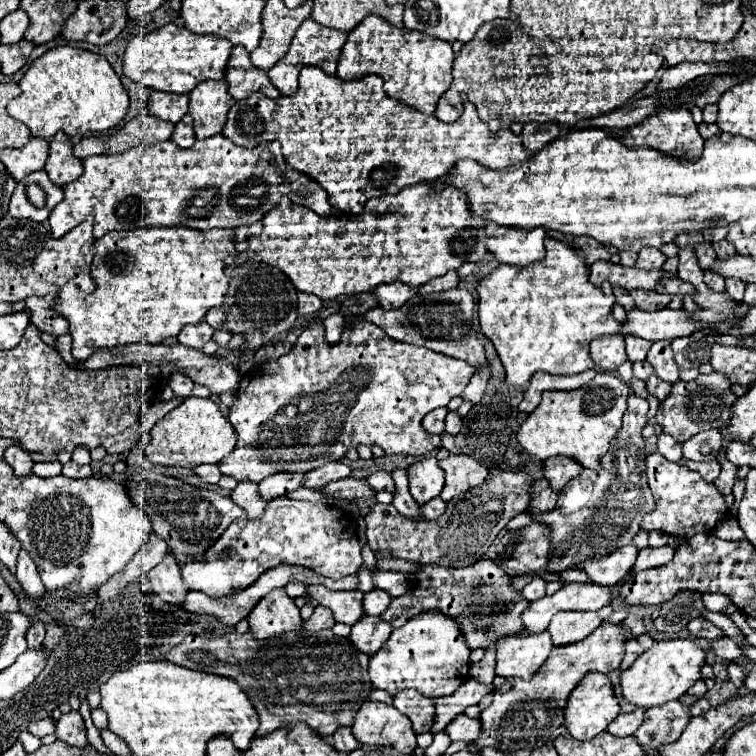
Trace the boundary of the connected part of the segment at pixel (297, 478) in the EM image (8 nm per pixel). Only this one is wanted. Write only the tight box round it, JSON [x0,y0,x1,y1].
[259,473,303,501]

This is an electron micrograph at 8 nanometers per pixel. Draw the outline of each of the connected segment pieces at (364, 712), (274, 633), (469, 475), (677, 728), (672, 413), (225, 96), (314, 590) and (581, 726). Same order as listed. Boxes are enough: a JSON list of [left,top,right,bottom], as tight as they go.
[[351,701,417,755],[249,589,303,639],[439,455,489,501],[635,701,689,749],[657,371,737,443],[189,81,235,139],[307,585,363,625],[565,673,621,741]]

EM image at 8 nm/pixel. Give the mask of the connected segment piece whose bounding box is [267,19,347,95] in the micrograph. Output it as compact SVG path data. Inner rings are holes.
M307 19L297 29L297 35L293 37L293 43L289 47L289 53L281 61L277 61L275 67L271 71L267 71L267 75L271 77L273 85L281 91L281 95L291 95L299 87L299 81L297 81L299 79L299 71L303 67L307 67L307 65L321 67L327 75L335 75L335 71L337 71L337 59L339 59L339 53L341 53L341 47L343 47L345 41L347 41L347 33L323 27L323 25L315 23L313 19Z

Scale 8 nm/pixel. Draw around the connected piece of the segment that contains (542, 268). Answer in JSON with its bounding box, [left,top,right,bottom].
[477,237,621,389]

